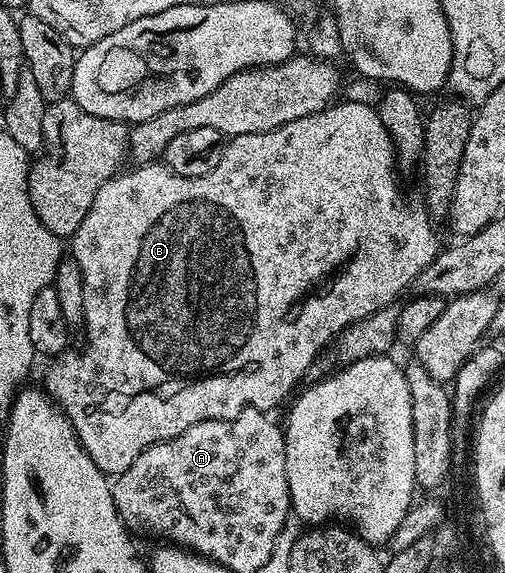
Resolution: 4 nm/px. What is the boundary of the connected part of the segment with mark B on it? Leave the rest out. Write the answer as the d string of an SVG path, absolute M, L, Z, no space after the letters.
M341 100L327 107L323 112L315 112L311 116L303 116L303 120L291 120L291 124L283 124L279 128L267 131L266 134L232 135L225 142L225 151L221 153L219 164L215 164L215 168L211 168L211 172L207 172L207 176L188 178L187 176L179 176L174 170L170 170L164 164L141 164L133 168L137 170L127 171L128 169L126 169L124 172L118 173L111 180L107 180L103 184L103 188L99 188L99 192L95 196L95 204L91 204L91 212L87 212L87 216L83 216L83 224L79 224L79 228L73 233L71 239L71 245L73 245L71 257L77 261L79 268L83 272L83 312L85 313L83 333L85 333L86 346L82 350L70 348L64 354L56 355L52 359L53 367L45 374L43 389L60 406L62 412L69 417L77 433L77 438L87 452L87 456L91 456L91 460L95 460L95 464L104 474L107 476L122 474L127 468L131 468L131 464L135 464L137 457L147 448L151 448L157 442L171 440L175 436L179 436L187 428L191 428L191 424L199 424L207 420L227 420L228 418L239 416L239 412L250 408L273 412L273 409L285 397L288 399L298 389L297 381L308 372L309 365L316 360L317 350L323 349L328 342L330 345L337 335L346 326L350 326L352 322L363 320L367 316L379 312L384 306L394 305L398 301L396 298L405 289L408 291L412 287L413 282L419 276L419 272L423 272L423 268L427 268L427 264L431 264L437 259L437 255L443 249L443 242L437 239L437 230L433 227L435 225L434 219L426 207L421 204L413 207L405 203L405 198L401 195L400 188L397 187L397 174L393 171L393 165L396 162L399 162L399 158L395 153L393 141L383 120L377 115L376 109L370 104L359 104L358 102Z

